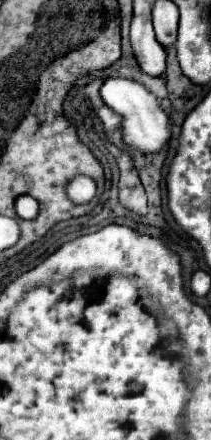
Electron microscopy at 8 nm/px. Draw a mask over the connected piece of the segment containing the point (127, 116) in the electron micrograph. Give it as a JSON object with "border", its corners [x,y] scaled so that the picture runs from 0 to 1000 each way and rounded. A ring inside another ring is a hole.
{"border":[[[507,180],[479,198],[479,220],[507,243],[526,243],[545,257],[583,261],[583,320],[678,348],[735,348],[754,343],[810,311],[801,302],[801,266],[754,243],[754,230],[725,211],[706,211],[668,189],[611,184],[611,180]]]}

